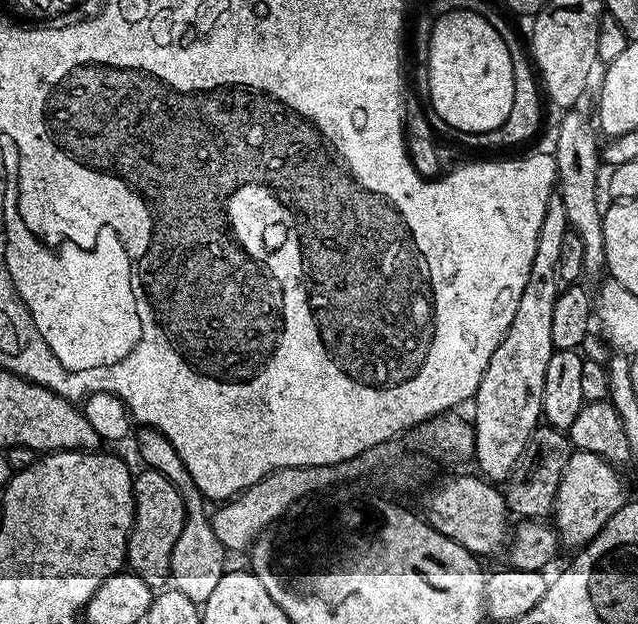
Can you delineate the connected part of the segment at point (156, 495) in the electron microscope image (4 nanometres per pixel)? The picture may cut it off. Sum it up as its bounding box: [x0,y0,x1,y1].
[128,470,184,589]

